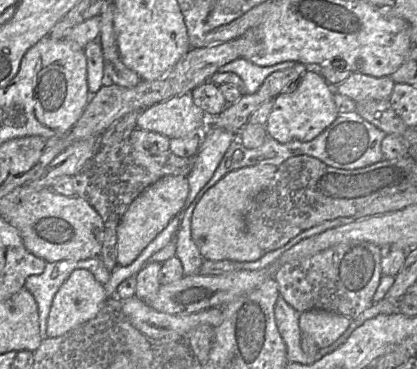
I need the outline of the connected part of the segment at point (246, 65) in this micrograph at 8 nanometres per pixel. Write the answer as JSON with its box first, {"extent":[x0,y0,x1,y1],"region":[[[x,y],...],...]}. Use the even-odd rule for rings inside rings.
{"extent":[218,58,295,95],"region":[[[238,58],[219,68],[218,72],[237,74],[244,82],[242,95],[253,94],[270,74],[293,67],[295,63],[294,61],[285,61],[272,66],[259,66],[245,58]]]}

